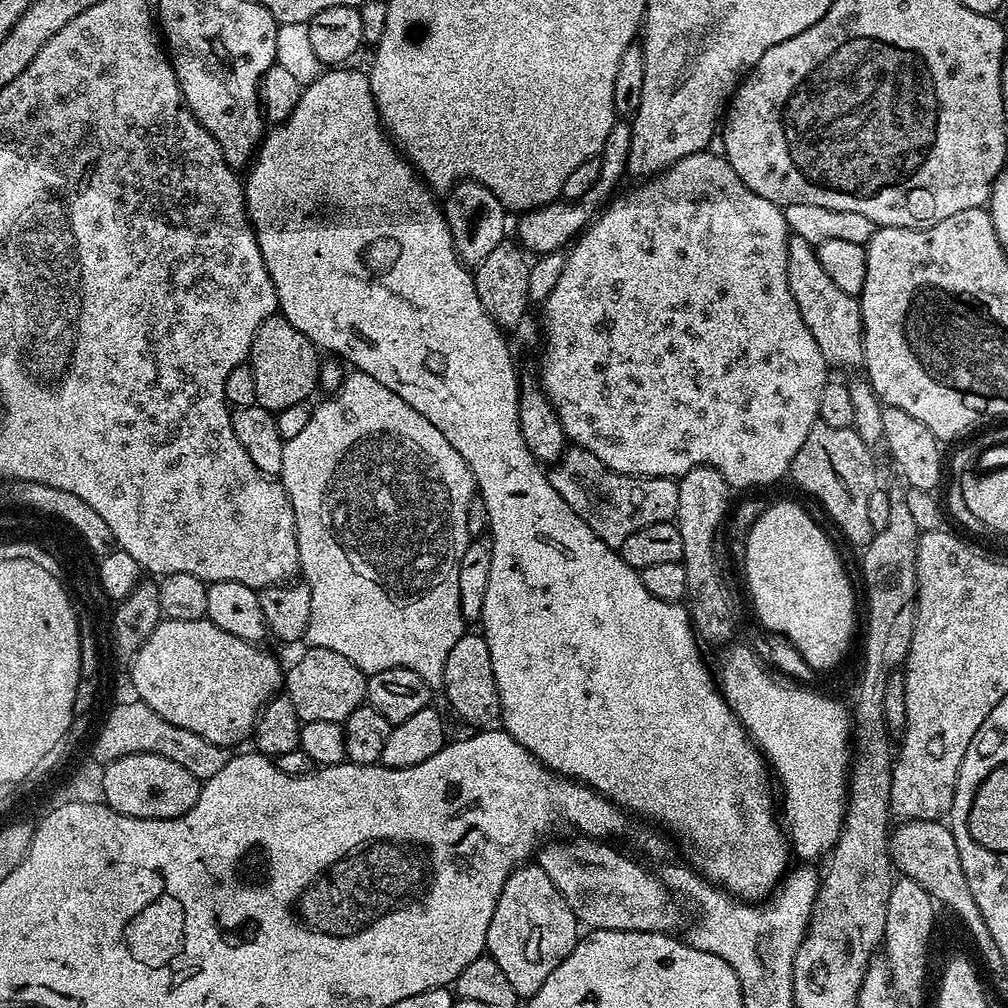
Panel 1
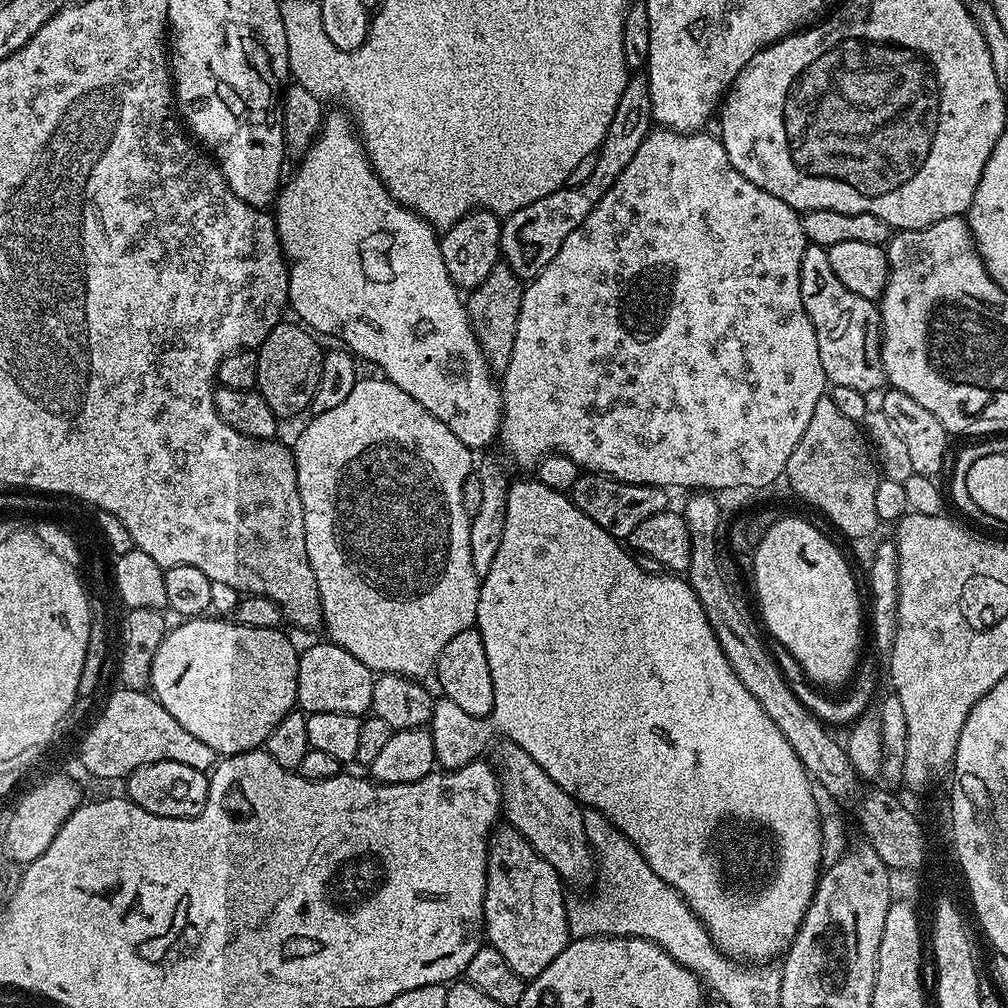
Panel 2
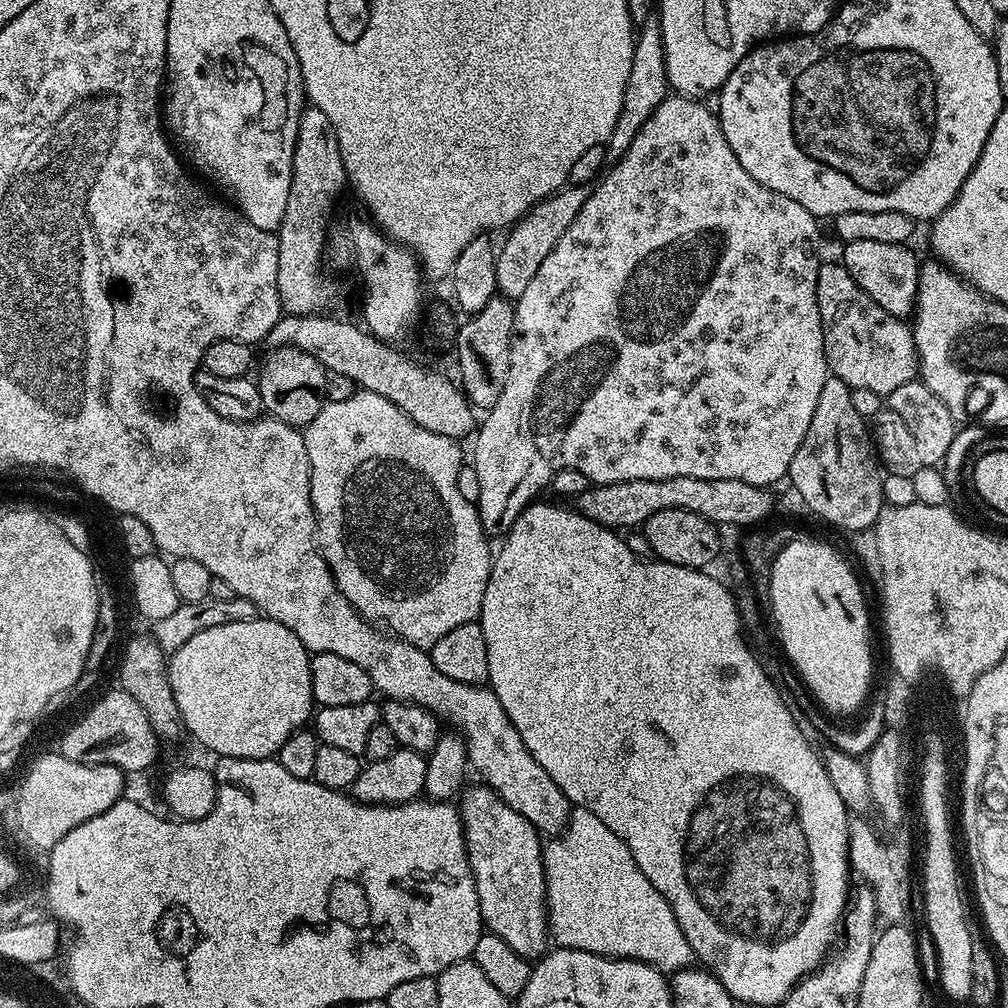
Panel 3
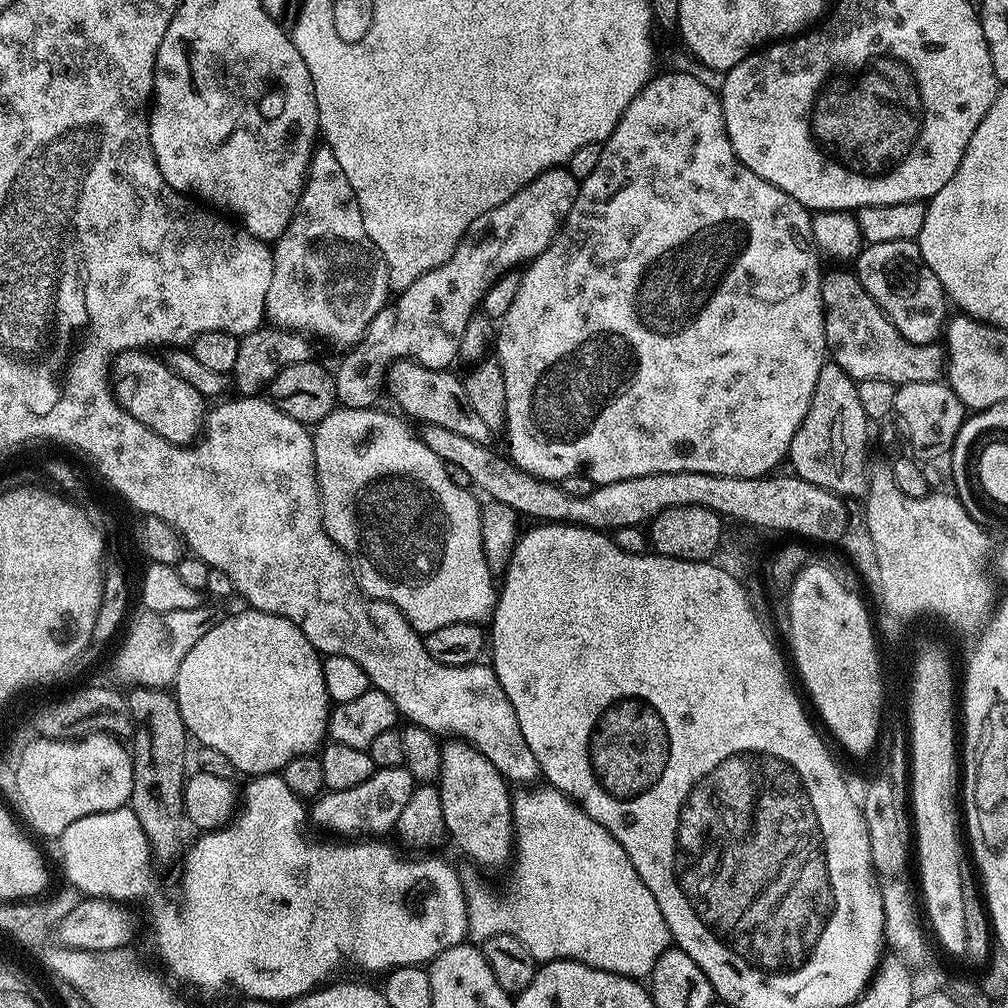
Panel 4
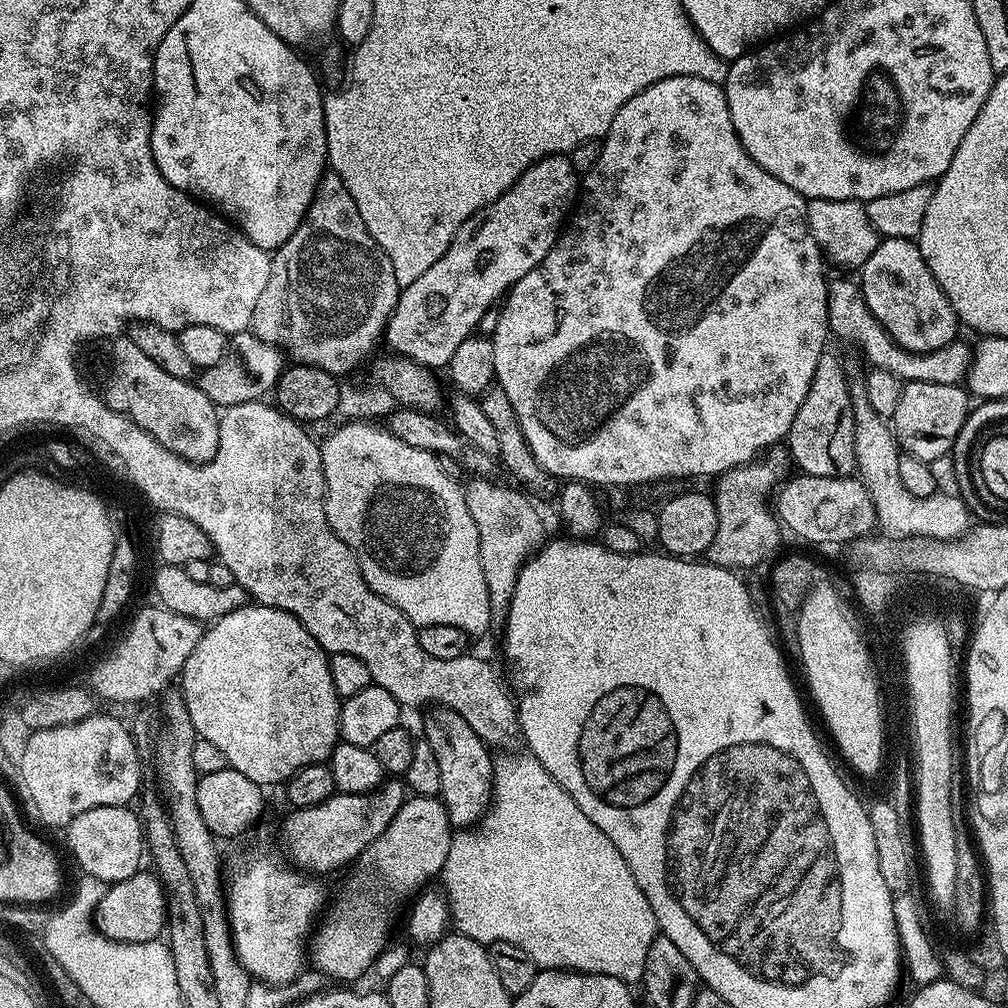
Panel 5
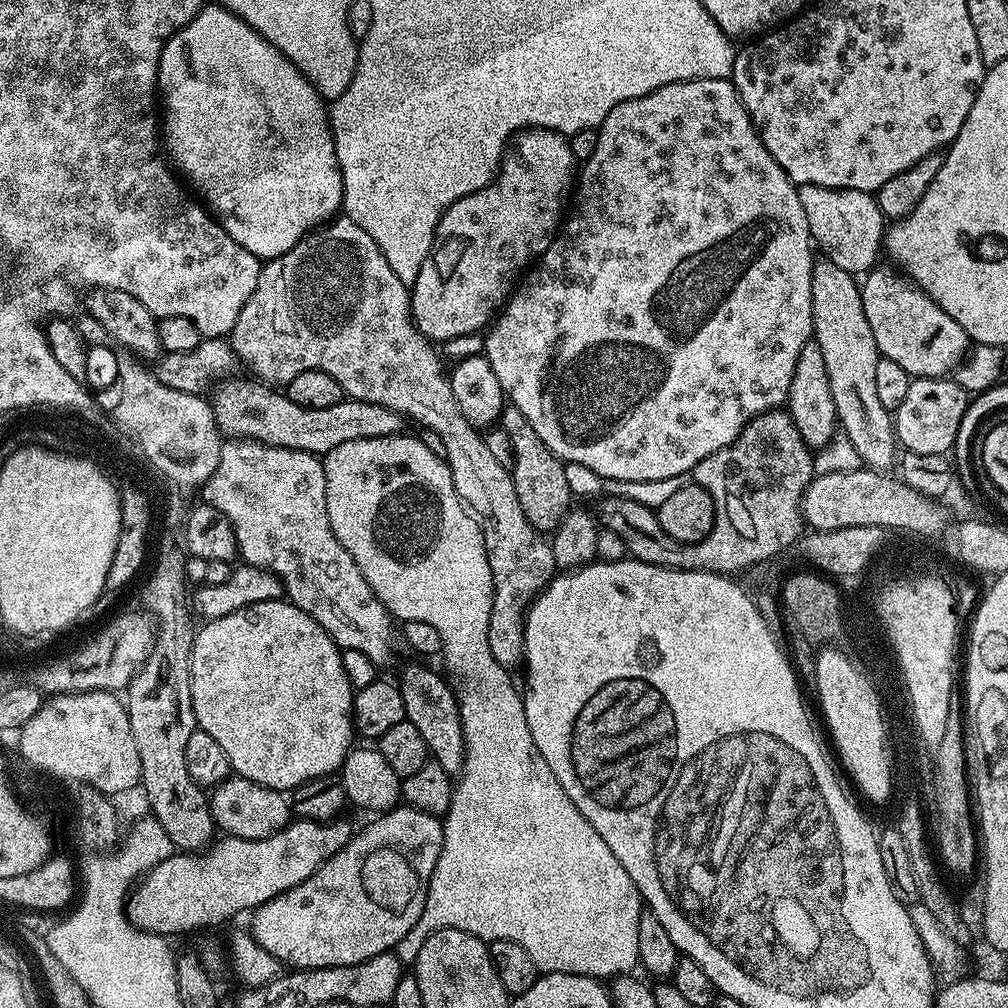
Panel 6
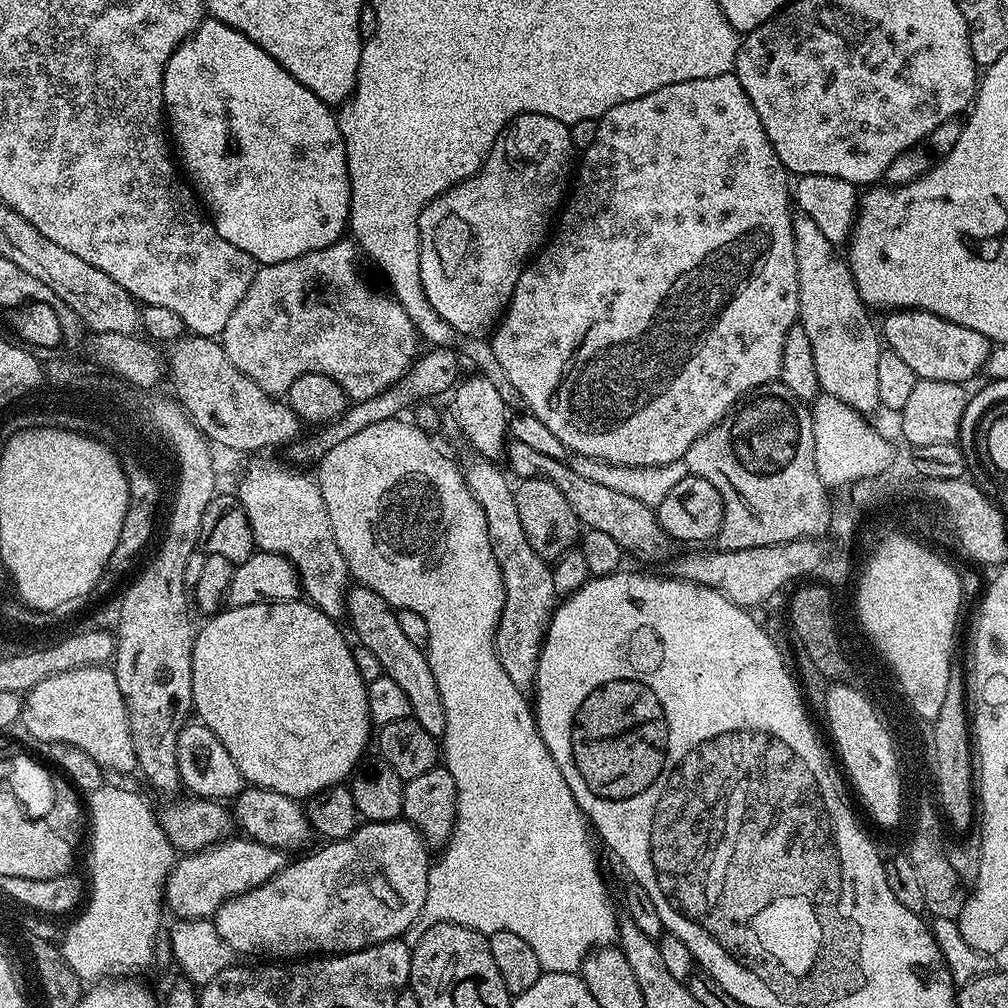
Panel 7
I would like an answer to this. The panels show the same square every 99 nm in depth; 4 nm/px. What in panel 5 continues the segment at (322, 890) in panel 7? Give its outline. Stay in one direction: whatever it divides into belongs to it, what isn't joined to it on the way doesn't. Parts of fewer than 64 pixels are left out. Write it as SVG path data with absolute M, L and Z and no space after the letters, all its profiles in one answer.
M409 795L404 805L394 814L394 822L366 846L366 850L355 861L356 873L344 884L344 889L336 896L336 901L327 905L322 919L315 925L310 937L310 964L324 976L333 976L336 980L359 981L366 970L389 947L388 924L396 920L396 911L409 898L415 897L425 887L427 880L435 881L439 877L442 866L446 862L446 854L450 854L450 842L454 835L454 825L443 800L434 796Z

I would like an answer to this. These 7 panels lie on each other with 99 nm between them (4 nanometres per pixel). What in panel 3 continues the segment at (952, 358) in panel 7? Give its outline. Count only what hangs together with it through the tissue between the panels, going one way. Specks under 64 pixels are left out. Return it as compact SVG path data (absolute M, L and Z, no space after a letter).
M850 242L844 244L842 263L850 278L858 282L858 286L882 310L892 316L908 318L913 315L917 282L920 276L921 261L911 252L908 244L891 244L890 242Z

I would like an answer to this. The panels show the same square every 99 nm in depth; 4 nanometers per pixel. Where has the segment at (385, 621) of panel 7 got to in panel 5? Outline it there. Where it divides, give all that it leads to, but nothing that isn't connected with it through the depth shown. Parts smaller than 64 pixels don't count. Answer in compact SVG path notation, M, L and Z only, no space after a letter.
M433 707L432 712L424 720L422 739L430 742L430 750L434 750L434 758L438 758L440 774L439 799L443 800L453 825L464 830L483 820L492 802L492 765L494 756L483 738L474 734L470 722L449 708Z

